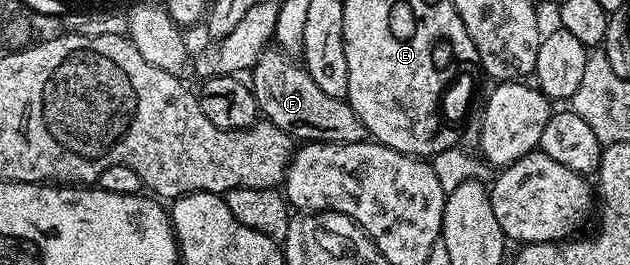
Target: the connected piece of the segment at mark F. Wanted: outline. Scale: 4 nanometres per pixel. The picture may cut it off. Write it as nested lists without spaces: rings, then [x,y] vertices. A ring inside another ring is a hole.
[[[276,46],[265,49],[251,69],[251,87],[260,115],[297,142],[319,144],[350,144],[366,139],[367,133],[359,114],[348,99],[331,98],[315,86],[315,78],[292,55]]]

